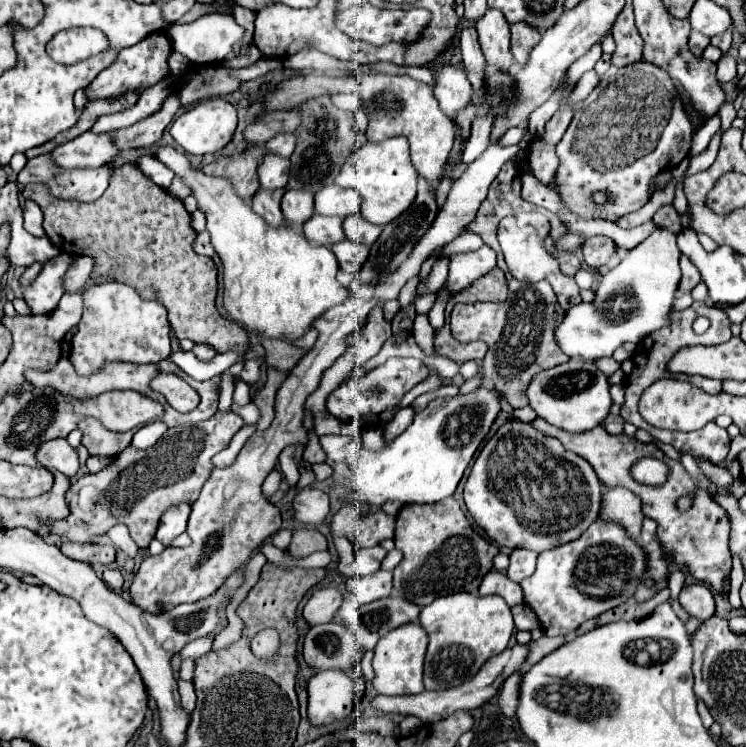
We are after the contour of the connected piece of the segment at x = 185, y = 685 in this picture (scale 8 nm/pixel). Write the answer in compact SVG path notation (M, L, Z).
M179 680L179 694L181 694L181 706L187 712L193 712L193 708L195 708L195 688L193 688L193 682Z

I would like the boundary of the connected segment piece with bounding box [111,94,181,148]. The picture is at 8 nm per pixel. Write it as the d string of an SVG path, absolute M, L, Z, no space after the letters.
M169 94L155 114L135 122L129 128L113 130L111 132L113 142L117 144L117 148L141 148L141 146L155 144L161 138L165 126L171 122L171 118L177 114L179 108L181 108L179 96Z

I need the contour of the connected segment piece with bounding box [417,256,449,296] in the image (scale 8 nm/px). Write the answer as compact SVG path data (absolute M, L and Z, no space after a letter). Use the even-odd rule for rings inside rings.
M443 256L443 258L439 258L439 260L433 264L433 270L431 270L431 274L427 276L427 280L423 280L423 282L419 284L417 296L421 296L423 290L425 290L425 292L439 292L439 290L443 288L445 280L447 280L447 270L449 270L449 258Z

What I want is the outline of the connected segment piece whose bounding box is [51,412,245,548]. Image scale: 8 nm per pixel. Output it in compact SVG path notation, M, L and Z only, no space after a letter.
M217 412L215 418L199 422L197 426L169 428L155 448L147 448L145 452L129 446L117 456L113 466L97 474L85 474L69 486L69 516L63 518L63 522L51 522L51 534L79 544L93 544L115 524L125 524L137 546L147 548L155 538L157 522L167 506L175 502L195 502L203 482L211 476L211 458L229 446L243 424L243 418L235 412Z

